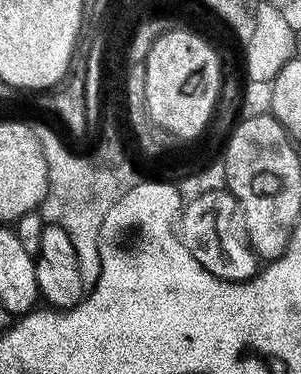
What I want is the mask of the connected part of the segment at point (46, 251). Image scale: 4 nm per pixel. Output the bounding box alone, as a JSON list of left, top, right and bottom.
[35,225,99,310]

